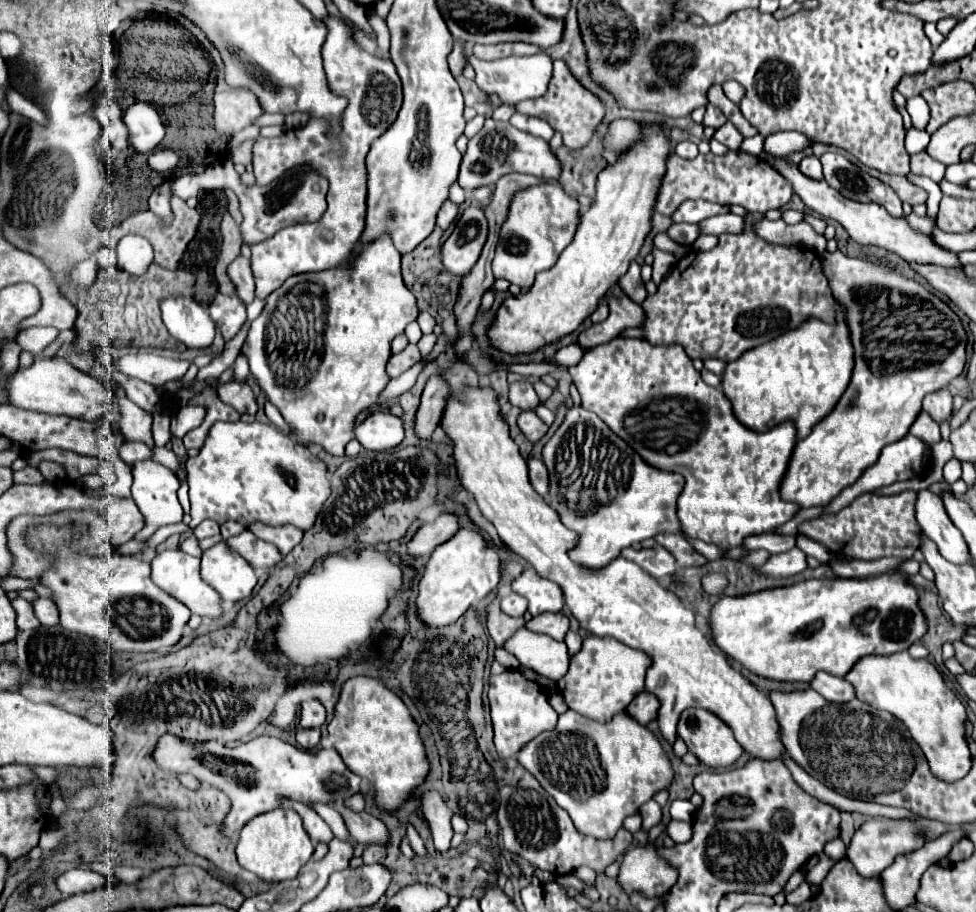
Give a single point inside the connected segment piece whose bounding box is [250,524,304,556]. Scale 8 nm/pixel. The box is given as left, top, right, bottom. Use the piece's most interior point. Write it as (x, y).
(286, 537)

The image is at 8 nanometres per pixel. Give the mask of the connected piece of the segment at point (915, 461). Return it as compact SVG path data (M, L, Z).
M906 434L902 440L898 440L894 444L888 444L882 450L878 462L872 468L866 468L866 472L850 488L846 488L846 492L842 492L842 496L838 496L838 500L830 502L830 506L826 506L822 510L822 514L838 513L838 510L842 510L844 506L848 506L860 494L874 492L874 490L884 488L884 486L890 486L890 484L894 484L898 480L908 480L908 478L914 478L914 476L924 476L928 472L928 468L922 466L922 456L924 456L924 442L920 438L916 438L916 436L912 436L912 434Z

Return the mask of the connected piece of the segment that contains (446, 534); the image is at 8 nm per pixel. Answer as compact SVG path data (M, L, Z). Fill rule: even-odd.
M450 514L438 516L432 524L422 526L410 540L408 540L408 556L418 558L432 554L436 546L444 544L458 532L458 518Z

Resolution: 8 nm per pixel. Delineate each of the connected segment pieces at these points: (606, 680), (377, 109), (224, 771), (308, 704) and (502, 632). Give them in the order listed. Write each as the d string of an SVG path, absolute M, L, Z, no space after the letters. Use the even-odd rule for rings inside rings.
M588 636L582 644L582 650L570 660L566 676L558 680L558 690L570 710L594 722L608 722L612 716L622 712L640 692L644 692L644 676L648 666L650 658L644 652L624 646L614 638Z
M334 14L322 18L328 36L322 46L324 70L332 92L348 98L348 108L342 116L342 132L336 138L326 134L328 124L324 120L310 120L300 130L286 130L278 138L258 136L252 146L252 166L258 186L266 186L292 168L304 164L312 167L330 184L328 210L318 222L292 224L282 228L270 240L252 248L252 274L256 280L256 296L266 298L286 278L334 268L352 254L364 230L366 218L366 166L364 156L378 136L396 120L402 104L402 84L396 68L390 60L366 52L354 38L352 26Z
M172 734L160 738L154 758L160 768L174 774L192 774L202 786L212 786L230 798L230 812L226 814L220 832L226 838L236 838L242 826L264 812L282 808L282 800L302 802L308 808L314 804L330 804L334 800L346 800L360 790L360 778L354 776L334 748L296 748L280 738L260 736L248 740L236 748L222 746L218 742L186 744Z
M306 700L302 702L300 712L300 728L318 728L326 720L326 708L318 700Z
M498 596L486 606L486 628L496 646L500 648L506 638L510 638L518 628L522 628L524 618L510 618L498 606Z

